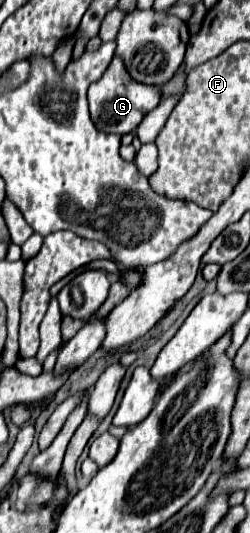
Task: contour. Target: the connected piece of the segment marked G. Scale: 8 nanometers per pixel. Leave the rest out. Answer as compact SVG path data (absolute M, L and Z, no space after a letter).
M115 56L113 62L109 64L109 68L105 70L103 78L99 82L91 84L91 88L89 88L89 112L91 112L91 120L95 122L95 126L101 132L127 134L127 132L135 130L139 126L139 122L143 120L143 116L159 104L159 96L161 96L159 88L135 82L127 74L121 58Z

